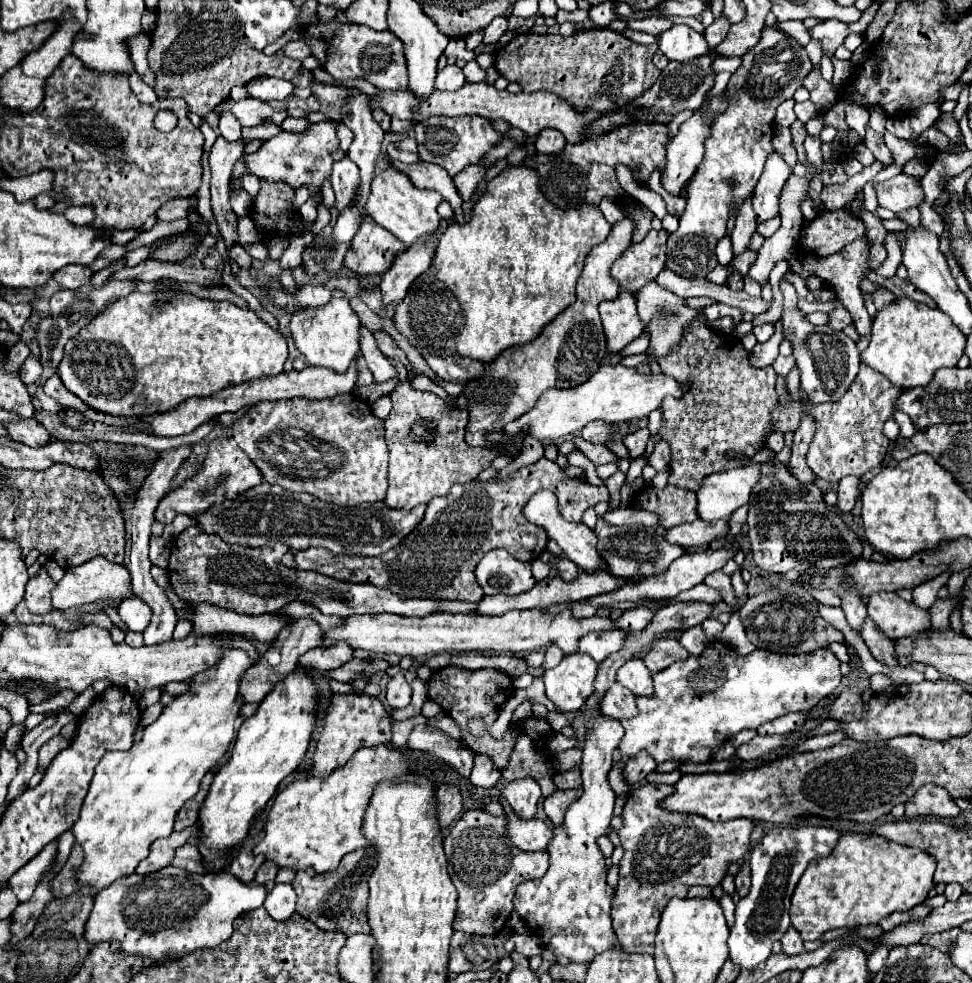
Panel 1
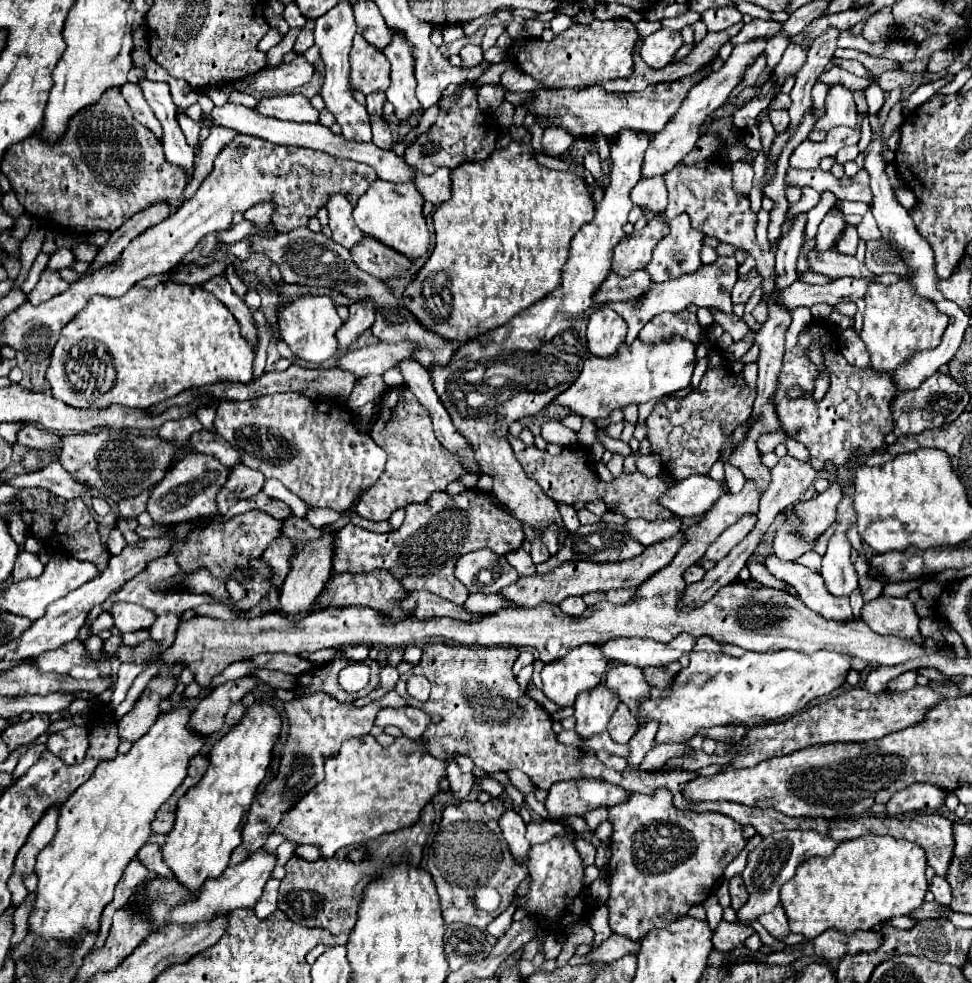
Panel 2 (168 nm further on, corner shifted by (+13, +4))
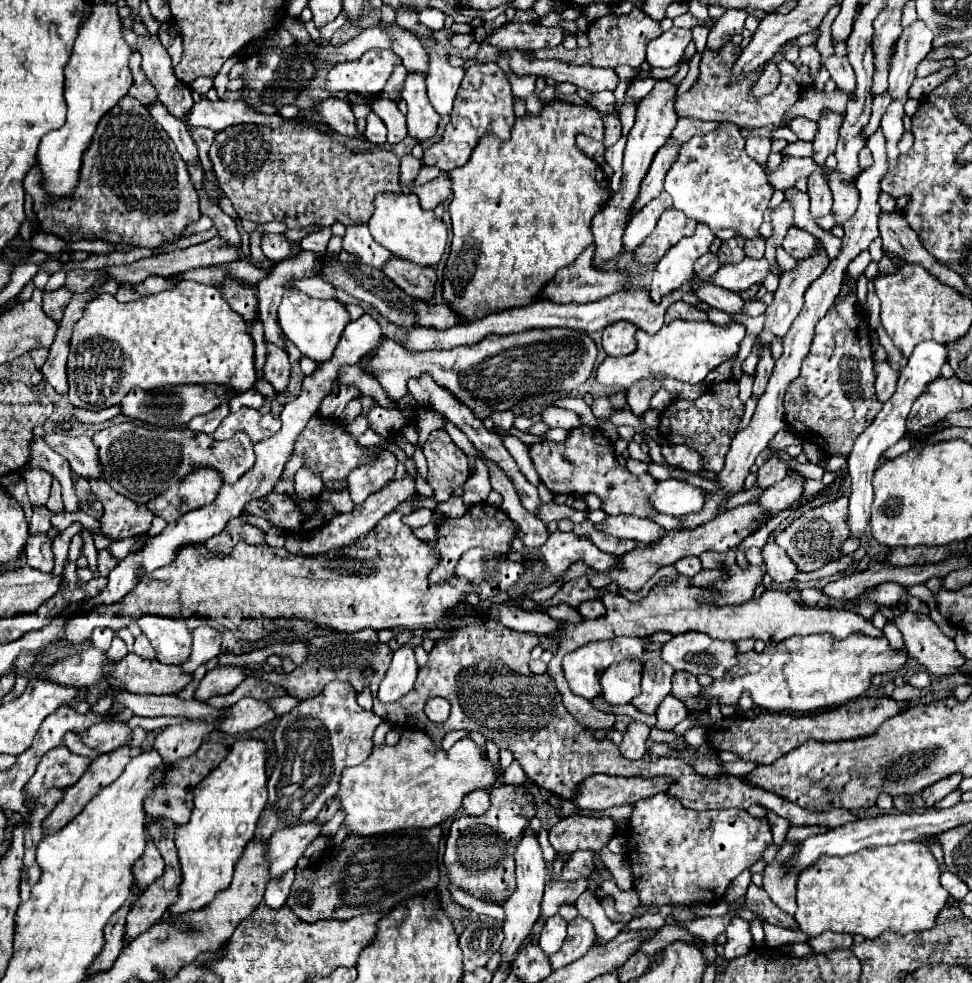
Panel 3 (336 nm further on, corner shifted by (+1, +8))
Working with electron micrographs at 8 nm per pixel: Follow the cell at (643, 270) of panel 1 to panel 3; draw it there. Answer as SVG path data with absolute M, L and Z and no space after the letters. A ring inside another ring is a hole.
M668 208L658 218L654 232L636 248L634 258L642 264L656 264L680 238L692 236L696 230L696 220L684 216L684 212L676 208Z

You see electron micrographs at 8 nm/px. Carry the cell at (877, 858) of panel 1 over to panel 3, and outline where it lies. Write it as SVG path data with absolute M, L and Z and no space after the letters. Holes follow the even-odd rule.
M908 842L884 848L864 848L852 856L820 856L816 864L804 870L798 878L796 892L796 922L808 936L820 936L826 930L862 934L864 938L876 938L882 932L920 932L936 924L940 910L946 906L948 892L940 884L940 866L930 848L922 842Z

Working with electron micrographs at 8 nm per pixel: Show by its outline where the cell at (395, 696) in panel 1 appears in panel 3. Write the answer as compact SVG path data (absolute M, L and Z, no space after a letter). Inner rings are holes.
M402 646L400 650L394 652L392 664L386 672L386 678L380 684L378 698L382 702L394 702L406 692L412 690L412 684L416 680L418 664L414 658L414 648L412 646Z

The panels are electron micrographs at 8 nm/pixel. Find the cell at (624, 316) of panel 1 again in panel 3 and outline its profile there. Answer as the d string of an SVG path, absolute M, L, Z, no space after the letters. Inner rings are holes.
M624 320L604 328L604 334L602 334L602 346L604 346L604 352L608 356L626 356L626 354L632 354L636 350L636 326L634 324L628 324Z

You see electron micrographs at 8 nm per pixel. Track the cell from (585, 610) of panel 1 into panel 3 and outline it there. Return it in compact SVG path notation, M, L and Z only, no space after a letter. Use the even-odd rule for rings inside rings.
M594 598L594 600L586 600L578 606L578 612L586 618L586 620L594 620L594 618L602 618L606 614L606 608L602 604L602 600Z

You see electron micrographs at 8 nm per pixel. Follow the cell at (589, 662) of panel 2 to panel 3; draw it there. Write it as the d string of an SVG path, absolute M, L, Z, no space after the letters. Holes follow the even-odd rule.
M658 632L652 635L652 646L648 652L644 652L642 648L642 640L640 638L616 638L616 640L600 640L600 642L592 642L592 644L584 644L580 648L576 648L576 652L570 652L568 656L564 656L562 660L562 668L564 668L564 676L572 688L574 694L592 700L596 696L602 694L600 688L600 676L602 672L620 660L630 660L630 658L638 658L638 660L648 660L660 655L662 646L671 640L673 635L666 632Z

